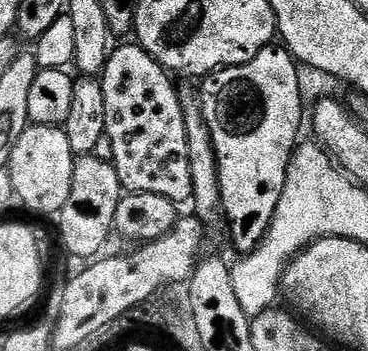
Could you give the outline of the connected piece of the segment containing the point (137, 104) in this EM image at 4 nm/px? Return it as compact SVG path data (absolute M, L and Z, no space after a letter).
M123 42L123 47L115 46L110 52L106 68L102 70L100 76L102 88L104 89L104 117L106 118L106 135L111 138L113 144L113 164L116 173L122 182L122 190L126 193L156 193L156 197L164 197L172 201L175 205L189 204L192 199L192 165L188 165L188 133L186 132L186 122L184 121L184 109L182 108L182 99L178 91L174 88L175 80L171 72L161 67L144 48L138 46L137 42Z

